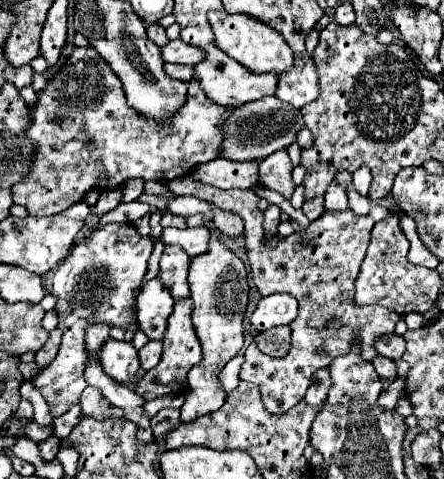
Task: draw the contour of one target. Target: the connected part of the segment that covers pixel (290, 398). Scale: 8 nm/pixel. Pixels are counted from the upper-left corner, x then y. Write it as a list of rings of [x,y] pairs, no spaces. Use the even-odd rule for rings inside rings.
[[[189,175],[173,179],[167,183],[169,191],[179,195],[195,195],[209,203],[215,203],[219,209],[227,209],[235,215],[241,215],[245,223],[245,251],[251,265],[251,277],[259,293],[291,293],[299,301],[299,315],[291,327],[291,349],[285,357],[267,357],[259,351],[257,339],[245,349],[245,363],[241,367],[241,379],[251,381],[259,387],[263,405],[269,413],[281,415],[295,407],[317,369],[331,365],[335,357],[347,355],[353,347],[353,335],[359,331],[359,347],[363,359],[371,361],[375,353],[375,343],[383,335],[395,331],[399,313],[385,309],[381,305],[357,305],[355,303],[355,279],[359,275],[365,247],[369,245],[369,233],[373,229],[371,217],[359,217],[351,209],[331,213],[325,211],[319,219],[311,221],[307,229],[295,231],[289,237],[273,235],[265,239],[263,211],[257,209],[259,197],[253,191],[243,189],[217,189],[199,181],[193,181]],[[319,263],[321,263],[321,301],[319,301]]]

